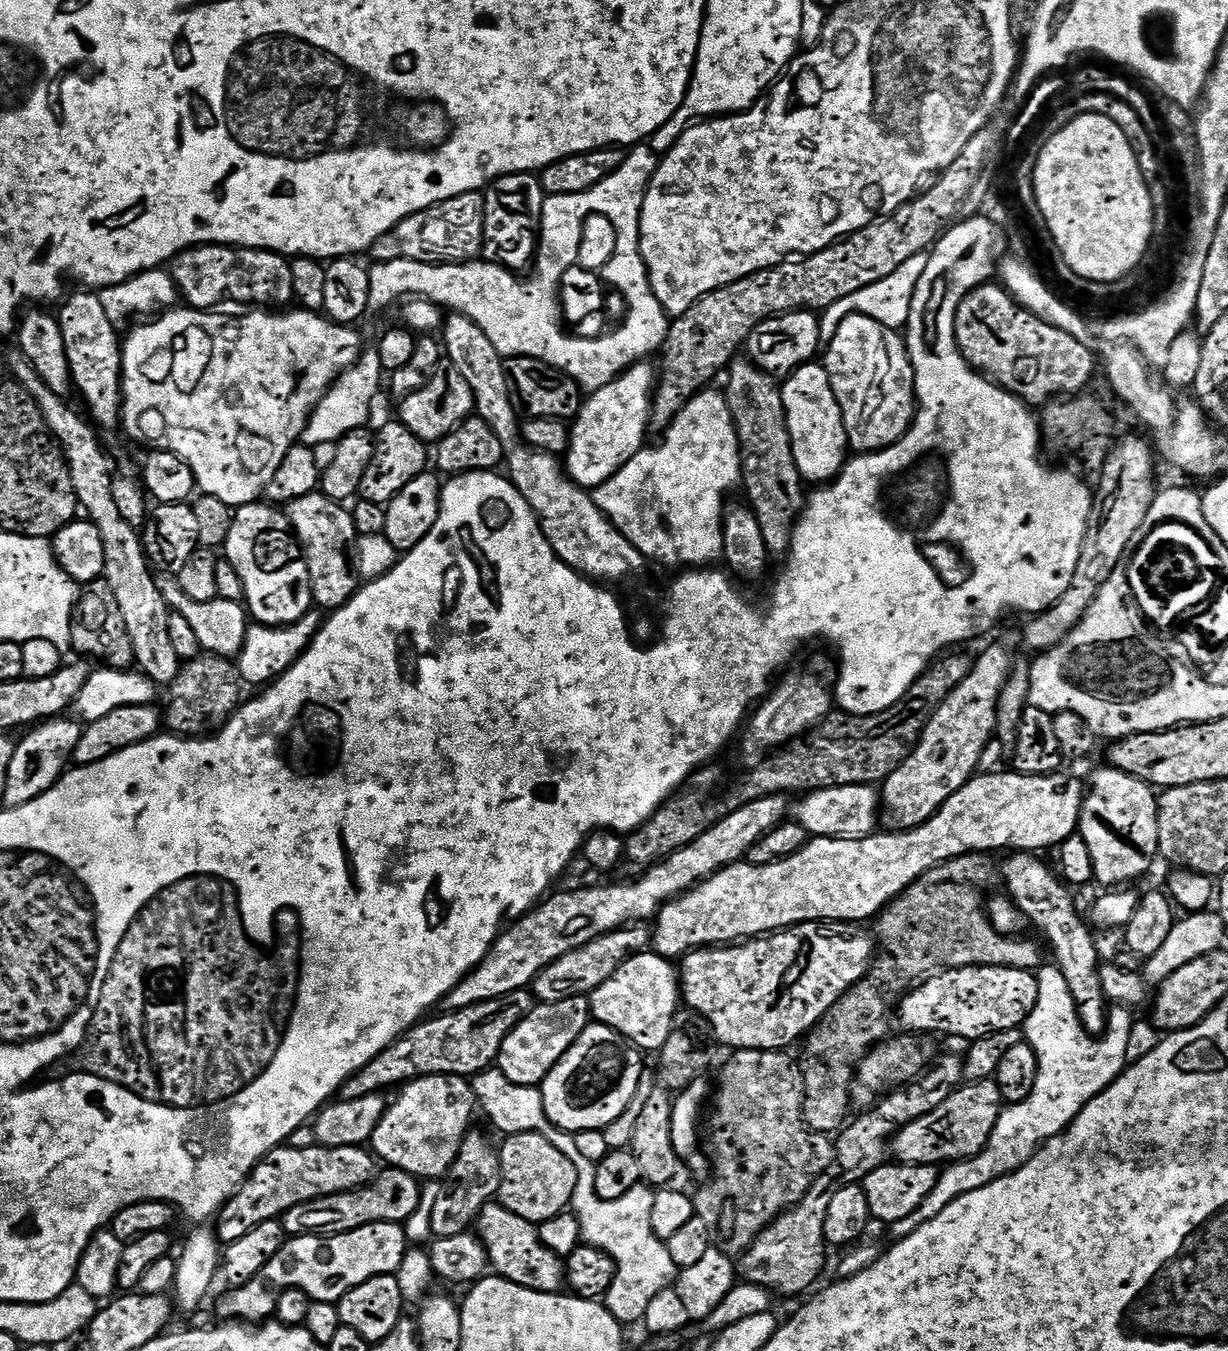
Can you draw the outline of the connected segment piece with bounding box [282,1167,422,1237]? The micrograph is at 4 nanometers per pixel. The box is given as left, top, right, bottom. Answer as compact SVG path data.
M385 1167L377 1171L368 1184L294 1206L284 1213L282 1223L289 1237L335 1236L338 1232L358 1230L367 1224L400 1224L418 1210L421 1189L421 1181L416 1177L397 1168Z

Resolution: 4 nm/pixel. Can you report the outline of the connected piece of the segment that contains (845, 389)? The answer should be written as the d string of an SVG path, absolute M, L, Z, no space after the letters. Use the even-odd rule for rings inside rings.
M851 316L846 318L846 322L842 322L842 326L838 326L838 334L834 334L834 338L827 341L823 356L824 369L828 372L830 386L842 410L849 449L856 454L881 452L886 446L902 439L908 432L912 419L916 417L918 407L916 375L912 369L912 358L905 337L899 331L874 322L874 318Z

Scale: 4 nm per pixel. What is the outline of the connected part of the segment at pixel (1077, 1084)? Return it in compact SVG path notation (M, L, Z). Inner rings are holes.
M1046 964L1036 975L1039 982L1038 1001L1022 1025L1023 1039L1038 1058L1038 1082L1034 1082L1030 1098L1020 1104L1007 1105L1001 1111L988 1145L977 1156L969 1160L957 1160L940 1172L938 1182L934 1182L934 1190L926 1194L922 1206L918 1206L914 1214L890 1226L893 1241L914 1234L922 1222L930 1222L930 1218L942 1214L942 1210L946 1210L954 1198L962 1198L962 1194L970 1194L970 1190L982 1190L982 1186L990 1186L990 1182L1009 1176L1021 1168L1045 1140L1065 1132L1084 1109L1086 1102L1110 1087L1128 1067L1128 1043L1132 1040L1129 1009L1124 1006L1113 1007L1104 1035L1099 1038L1090 1036L1076 1013L1073 995L1060 968L1055 964Z

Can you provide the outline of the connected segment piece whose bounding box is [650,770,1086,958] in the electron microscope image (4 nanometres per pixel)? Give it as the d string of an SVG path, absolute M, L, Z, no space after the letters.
M995 770L993 772L986 772L983 774L977 774L972 777L972 779L968 780L966 782L966 786L962 786L962 790L958 790L956 793L954 793L950 799L948 799L944 805L939 808L939 810L936 811L932 815L928 821L926 821L924 824L919 824L916 828L906 828L903 830L891 830L892 832L883 832L883 830L877 831L875 834L871 836L864 836L860 840L839 840L838 838L830 838L829 836L818 836L812 839L809 839L808 843L804 845L804 848L802 850L798 850L793 854L793 856L787 856L785 860L775 860L773 864L749 864L747 862L741 862L739 864L732 864L729 866L729 868L722 869L721 872L716 872L713 876L710 878L706 878L702 881L701 884L696 884L694 887L689 890L688 892L684 892L681 894L681 896L677 896L675 900L671 900L669 904L665 904L663 908L660 909L659 912L656 913L654 917L654 927L652 928L652 942L650 945L651 951L655 952L658 956L666 956L669 958L683 958L685 954L692 951L693 948L710 948L713 946L732 946L735 945L737 942L744 942L747 941L749 938L755 938L755 937L761 937L761 936L767 936L769 934L775 934L777 932L782 932L786 928L792 928L795 927L798 924L805 924L806 922L810 922L811 920L817 921L817 922L865 922L864 920L871 921L873 918L880 915L880 911L883 910L887 906L889 902L896 896L901 896L902 893L904 893L909 886L911 886L916 879L919 878L922 874L926 874L928 871L930 871L931 868L934 866L938 866L939 864L944 863L945 860L953 860L954 858L958 858L959 856L971 856L973 854L996 854L996 851L999 850L999 848L1012 848L1008 850L1015 850L1017 853L1020 854L1040 854L1043 853L1043 848L1052 848L1055 849L1057 846L1059 846L1063 840L1066 838L1070 838L1071 836L1077 835L1079 826L1080 826L1080 811L1082 810L1082 806L1084 805L1084 797L1086 795L1086 788L1085 785L1080 785L1078 781L1071 780L1070 777L1064 776L1065 773L1063 771L1059 772L1052 772L1048 776L1027 776L1026 774L1022 774L1021 772L1015 771L1015 770L1007 770L1008 772L1002 772L1003 770Z

